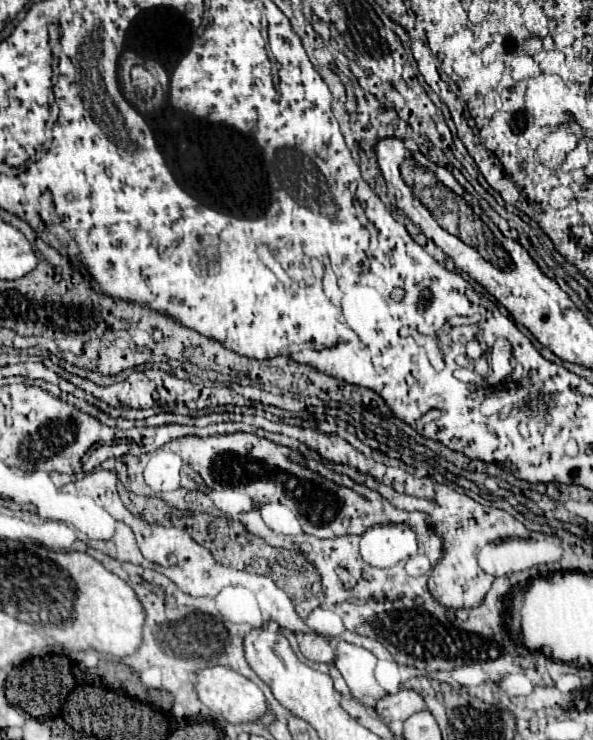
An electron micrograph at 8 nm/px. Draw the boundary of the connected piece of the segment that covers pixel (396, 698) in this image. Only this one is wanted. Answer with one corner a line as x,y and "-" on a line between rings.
402,689
396,695
384,695
382,699
378,699
374,711
386,721
406,721
410,715
418,713
424,709
424,699
412,691
412,689

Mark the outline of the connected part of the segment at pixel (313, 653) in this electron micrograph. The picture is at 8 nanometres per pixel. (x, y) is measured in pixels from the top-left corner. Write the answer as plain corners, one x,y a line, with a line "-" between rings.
306,633
300,637
300,653
316,663
334,661
334,649
330,645
330,639
318,633

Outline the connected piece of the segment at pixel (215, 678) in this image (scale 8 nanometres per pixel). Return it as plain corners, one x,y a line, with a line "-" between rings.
208,667
206,671
200,671
196,681
196,691
200,701
210,711
222,715
228,723
254,723
268,711
268,701
262,689
244,675
230,671
230,667

